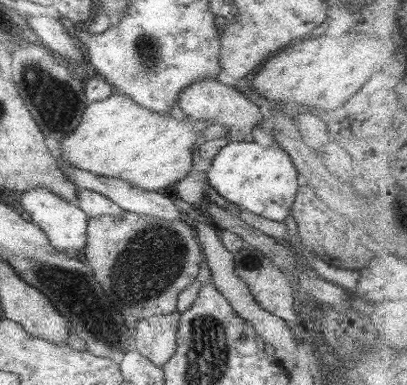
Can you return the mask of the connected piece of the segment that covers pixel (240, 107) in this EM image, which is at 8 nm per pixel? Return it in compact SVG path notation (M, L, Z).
M214 77L195 81L182 89L177 104L180 111L184 113L185 118L191 120L203 119L208 124L218 123L225 127L228 141L252 141L250 131L259 125L264 113L257 105L248 101L233 87L216 82Z

